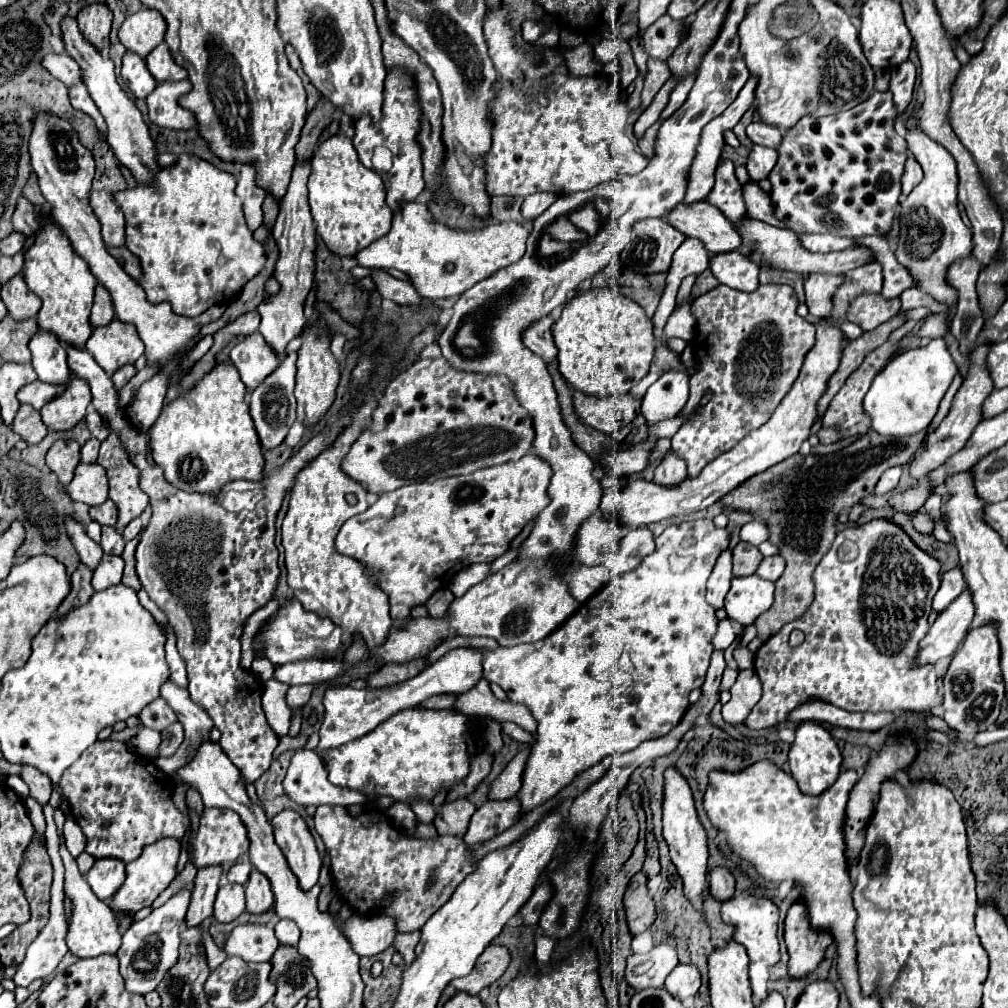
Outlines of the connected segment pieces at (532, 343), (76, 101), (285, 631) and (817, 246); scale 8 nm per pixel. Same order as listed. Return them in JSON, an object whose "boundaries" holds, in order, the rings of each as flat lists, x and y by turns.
{"boundaries":[[[542,316,540,320,532,322,524,332,522,332,522,342,528,350,532,350,534,354,542,356,544,362,554,362,556,360,556,346,554,346,554,338,552,338,552,324,554,324,554,316]],[[78,82,78,84,72,84,72,86,68,88,68,98,70,98,70,104,72,104,76,110,88,114,88,116,96,122,96,126,98,126,100,132,106,132,106,122,104,122,102,114,98,112,96,104,92,102,92,98,88,98,88,94,86,94,86,90,84,90,84,84,80,84,80,82]],[[292,598,286,604,282,604,276,610,276,614,272,614,266,620,266,624,258,630,252,650,254,650,254,656,262,656,262,658,270,660,274,666,278,666,278,664,306,658,306,656,308,658,320,656,322,650,336,652,336,648,340,646,340,636,342,636,342,630,338,626,334,626,328,618,326,620,318,618,314,612,304,610,296,598]],[[800,234,798,240,810,252,834,252,848,246,856,246,850,238,838,238,832,234]]]}

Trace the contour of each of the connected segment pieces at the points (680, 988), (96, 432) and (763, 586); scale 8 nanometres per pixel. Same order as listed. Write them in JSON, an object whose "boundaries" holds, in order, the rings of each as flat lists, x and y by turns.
{"boundaries":[[[678,964,666,978,666,984,664,988,680,998,680,1000,686,1000,690,996,694,996,700,988,700,972,696,966,692,964]],[[93,411,88,412,85,418,92,436,98,439,100,442,103,442,109,435,110,431,105,427,101,416,98,414,98,412]],[[752,574,748,578,732,578,732,588,726,596,726,614,742,626,752,624,772,606,774,584]]]}

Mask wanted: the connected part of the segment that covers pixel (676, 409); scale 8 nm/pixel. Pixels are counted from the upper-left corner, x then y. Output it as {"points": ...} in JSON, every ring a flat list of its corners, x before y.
{"points":[[668,370,648,388,642,400,642,414,648,426,680,414,688,400,688,378,682,370]]}

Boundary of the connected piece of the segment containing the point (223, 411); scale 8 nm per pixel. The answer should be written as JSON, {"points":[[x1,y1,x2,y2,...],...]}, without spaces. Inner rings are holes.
{"points":[[216,364,190,392,166,402,150,430,148,446,154,462,162,466,164,478,180,490,218,492,232,480,260,480,264,472,262,446,248,414,246,386,240,382,236,366],[194,462,200,462,198,470,188,468]]}

